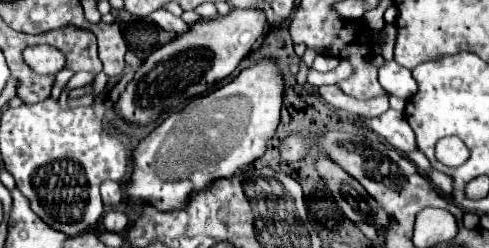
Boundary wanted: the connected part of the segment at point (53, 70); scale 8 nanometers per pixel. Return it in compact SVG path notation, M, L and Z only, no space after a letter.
M33 45L23 51L23 61L37 75L55 77L65 67L65 55L53 45Z

